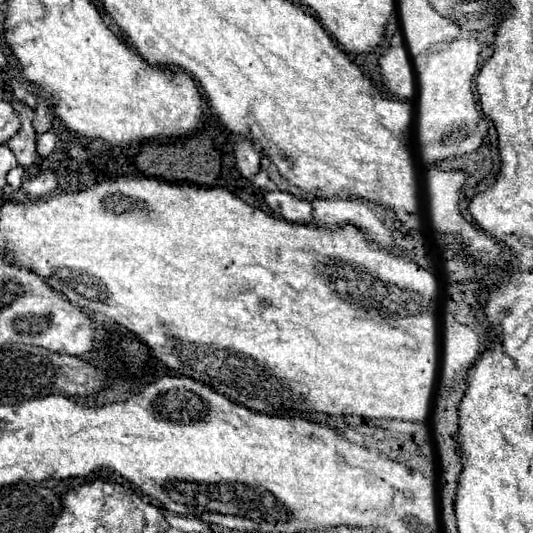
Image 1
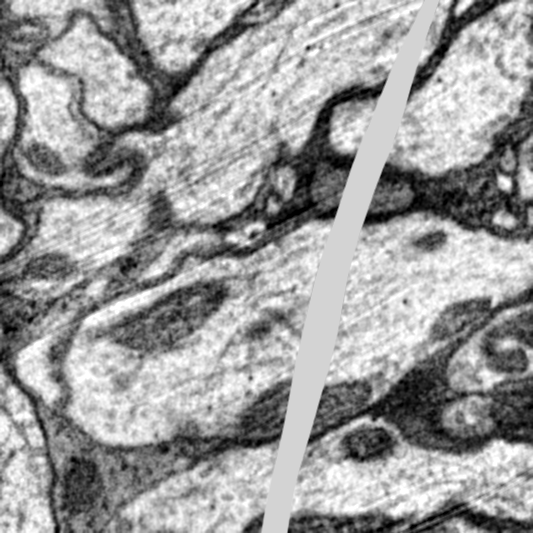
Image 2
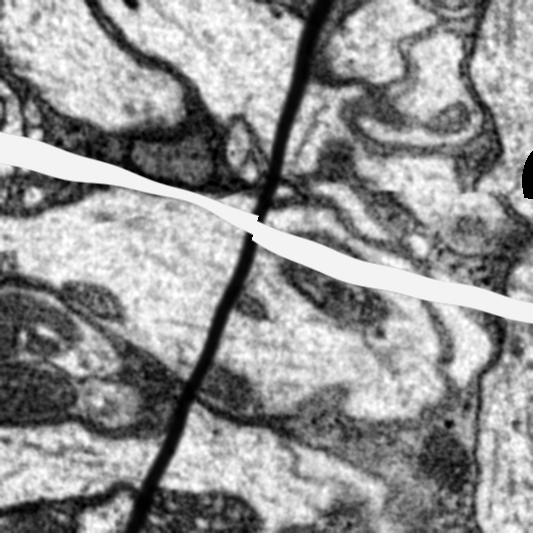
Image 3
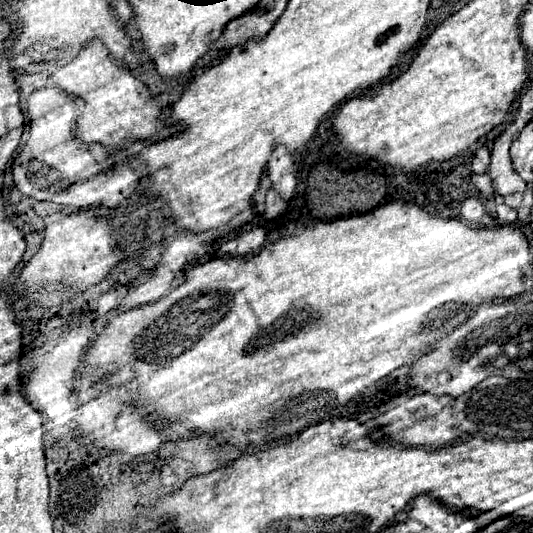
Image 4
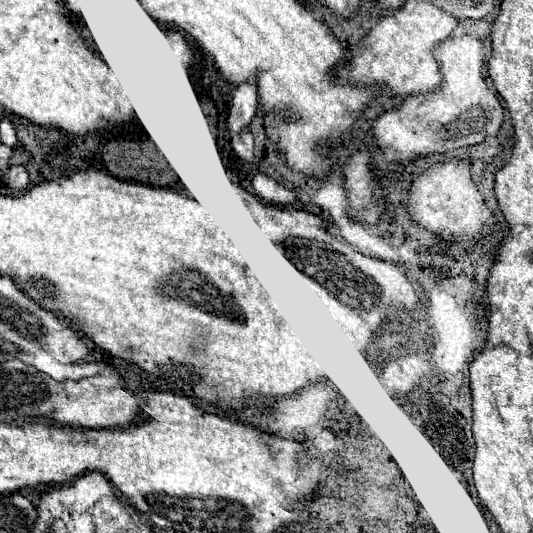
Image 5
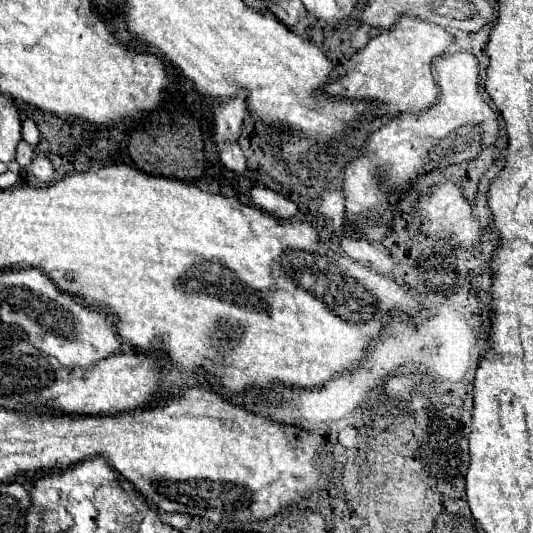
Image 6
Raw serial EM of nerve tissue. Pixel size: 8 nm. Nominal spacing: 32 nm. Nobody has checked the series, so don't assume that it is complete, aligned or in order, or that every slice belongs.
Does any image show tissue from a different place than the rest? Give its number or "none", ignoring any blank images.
none

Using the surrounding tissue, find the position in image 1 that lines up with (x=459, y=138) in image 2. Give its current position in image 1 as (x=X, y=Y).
(x=89, y=101)

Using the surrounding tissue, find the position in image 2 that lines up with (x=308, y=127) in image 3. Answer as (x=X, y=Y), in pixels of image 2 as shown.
(x=182, y=173)

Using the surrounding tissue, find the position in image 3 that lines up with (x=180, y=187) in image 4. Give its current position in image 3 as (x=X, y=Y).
(x=305, y=131)

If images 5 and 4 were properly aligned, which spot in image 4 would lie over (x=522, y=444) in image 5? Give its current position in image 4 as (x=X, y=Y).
(x=1, y=502)

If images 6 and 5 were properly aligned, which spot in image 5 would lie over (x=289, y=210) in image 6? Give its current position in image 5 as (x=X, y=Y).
(x=288, y=198)

